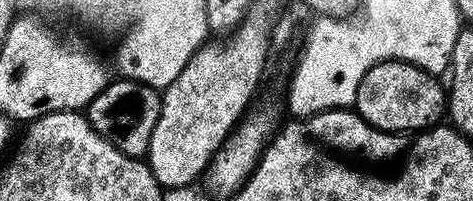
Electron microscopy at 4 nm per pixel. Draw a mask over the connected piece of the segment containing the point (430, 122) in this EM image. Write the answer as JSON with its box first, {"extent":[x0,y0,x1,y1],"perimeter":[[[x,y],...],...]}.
{"extent":[353,59,447,133],"perimeter":[[[390,59],[384,63],[373,65],[373,67],[369,69],[367,73],[365,73],[365,77],[361,77],[361,83],[357,85],[357,97],[355,98],[355,106],[353,110],[355,114],[361,116],[366,123],[373,125],[382,131],[394,131],[396,133],[418,133],[421,131],[426,131],[428,127],[436,126],[436,124],[442,120],[439,118],[444,118],[447,109],[447,93],[444,84],[441,85],[439,82],[440,80],[436,78],[436,76],[430,75],[428,71],[423,71],[417,65],[413,65],[412,63],[403,63],[399,59]]]}

